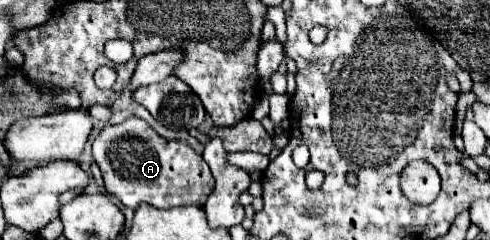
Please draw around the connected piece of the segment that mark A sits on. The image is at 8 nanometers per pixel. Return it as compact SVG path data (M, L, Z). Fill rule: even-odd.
M136 116L128 118L122 124L104 128L100 132L100 136L94 140L92 152L94 152L96 164L102 170L102 180L104 180L106 192L116 196L130 210L136 210L142 202L146 202L154 208L174 208L174 206L186 206L186 204L202 208L214 188L214 176L212 176L208 164L204 162L204 158L200 154L194 152L194 148L190 144L180 142L180 140L162 138L142 118L136 118Z

